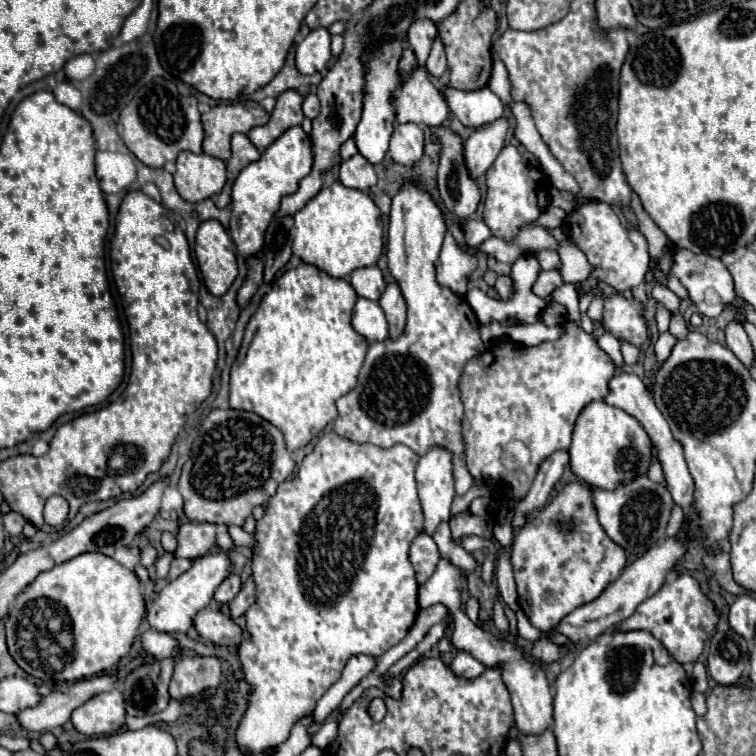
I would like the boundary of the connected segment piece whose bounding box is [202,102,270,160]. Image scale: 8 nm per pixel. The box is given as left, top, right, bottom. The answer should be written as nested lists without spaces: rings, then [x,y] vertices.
[[[234,102],[214,106],[210,112],[202,114],[204,124],[204,152],[208,156],[228,160],[230,158],[230,138],[236,132],[246,134],[250,128],[266,124],[270,118],[262,108],[250,108],[250,102]]]

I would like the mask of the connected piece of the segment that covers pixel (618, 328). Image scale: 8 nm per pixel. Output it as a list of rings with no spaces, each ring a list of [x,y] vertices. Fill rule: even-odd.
[[[612,294],[606,298],[602,326],[618,340],[632,342],[640,348],[648,340],[648,326],[644,318],[644,306],[634,296],[626,298],[624,294]]]

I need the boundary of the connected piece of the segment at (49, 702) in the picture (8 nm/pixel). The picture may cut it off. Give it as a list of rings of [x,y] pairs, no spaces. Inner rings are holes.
[[[100,674],[88,680],[72,682],[64,688],[52,690],[52,694],[42,696],[34,708],[24,708],[14,716],[20,728],[26,728],[34,734],[42,734],[56,726],[62,726],[70,720],[70,714],[78,706],[82,706],[92,696],[112,688],[116,688],[116,678],[112,674]]]

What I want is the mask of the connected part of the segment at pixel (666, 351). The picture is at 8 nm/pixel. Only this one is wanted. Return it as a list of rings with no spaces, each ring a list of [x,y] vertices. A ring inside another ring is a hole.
[[[670,332],[660,334],[660,340],[654,346],[656,359],[659,363],[663,363],[670,356],[672,348],[674,348],[674,342],[676,342],[676,338]]]

